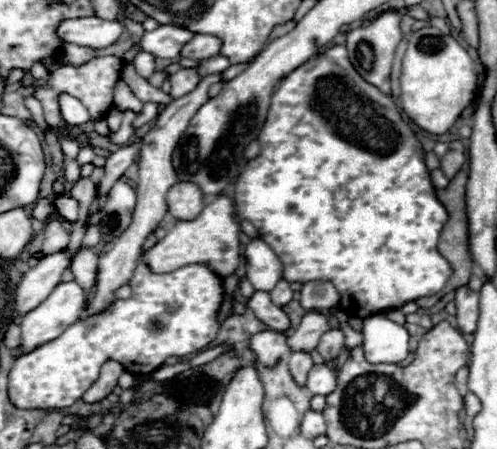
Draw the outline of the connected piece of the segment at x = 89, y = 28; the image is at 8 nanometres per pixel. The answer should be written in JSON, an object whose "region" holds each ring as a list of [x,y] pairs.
{"region":[[[82,17],[82,19],[64,19],[56,27],[56,35],[64,43],[74,43],[82,47],[108,47],[122,33],[118,21],[106,21],[100,17]]]}

